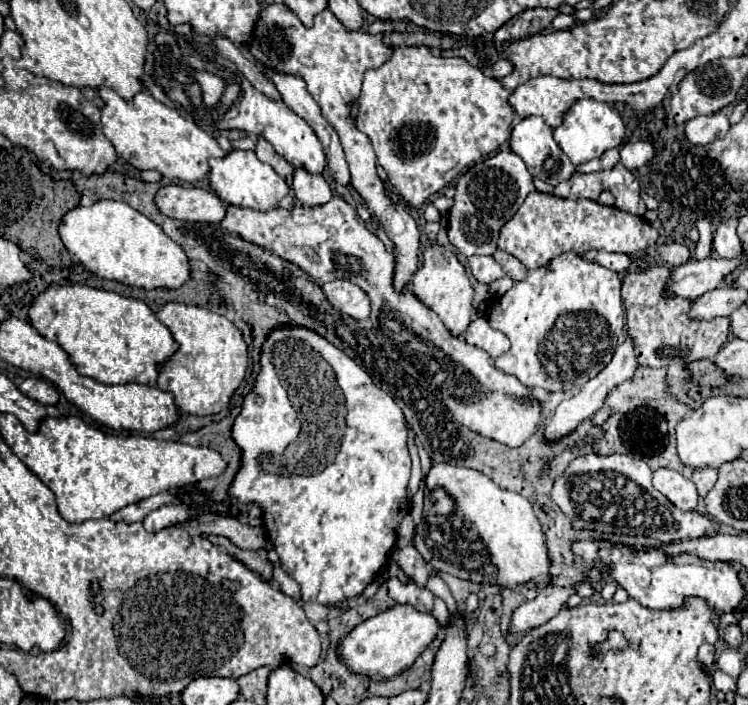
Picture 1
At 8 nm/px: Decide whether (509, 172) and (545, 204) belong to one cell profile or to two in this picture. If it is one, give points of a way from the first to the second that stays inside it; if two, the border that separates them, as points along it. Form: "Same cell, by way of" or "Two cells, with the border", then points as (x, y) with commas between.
Two cells, with the border (498, 249), (497, 242), (502, 227), (514, 217), (520, 205), (526, 200), (526, 197), (531, 192), (536, 191)

